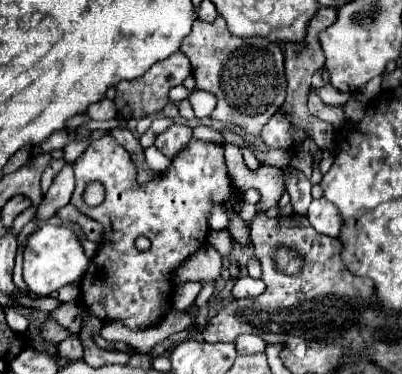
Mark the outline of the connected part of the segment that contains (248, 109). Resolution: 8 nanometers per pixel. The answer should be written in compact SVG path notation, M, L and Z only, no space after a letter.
M218 16L212 24L196 20L192 32L182 40L180 52L192 64L196 88L218 98L218 104L212 110L210 118L220 120L222 124L242 126L250 136L256 138L270 116L284 104L286 76L280 42L270 42L260 36L232 36L222 16Z

